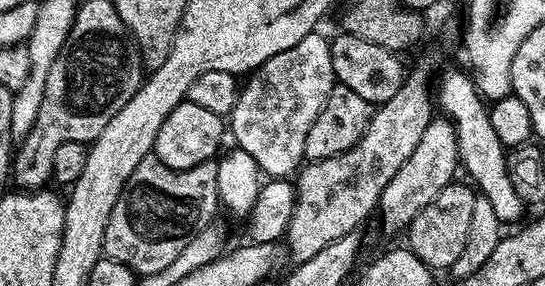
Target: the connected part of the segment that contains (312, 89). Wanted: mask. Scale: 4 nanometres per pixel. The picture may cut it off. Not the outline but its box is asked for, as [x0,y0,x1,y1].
[230,31,337,179]

